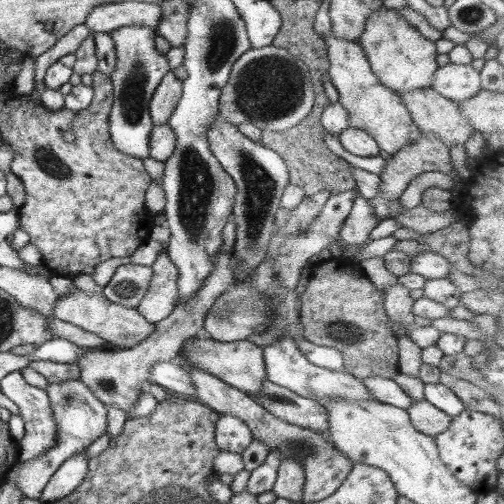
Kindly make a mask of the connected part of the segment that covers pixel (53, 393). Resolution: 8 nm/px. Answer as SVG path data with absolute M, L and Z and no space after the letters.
M79 379L50 382L46 394L57 424L56 444L36 459L17 461L6 476L8 482L19 486L22 494L32 500L39 500L45 484L48 484L49 479L60 466L63 466L75 454L87 450L94 440L107 432L107 407L94 397L94 393L84 385L84 382L80 382Z

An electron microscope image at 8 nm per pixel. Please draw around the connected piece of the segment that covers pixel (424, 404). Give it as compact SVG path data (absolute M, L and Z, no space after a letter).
M426 400L412 404L407 412L414 428L431 437L444 432L452 420L449 414L430 405Z

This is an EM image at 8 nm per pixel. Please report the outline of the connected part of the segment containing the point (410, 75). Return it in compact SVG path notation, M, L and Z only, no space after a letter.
M382 5L374 14L370 14L359 36L359 43L374 74L396 94L402 96L411 90L431 87L433 74L439 67L435 42L424 38L406 18L399 15L397 9Z

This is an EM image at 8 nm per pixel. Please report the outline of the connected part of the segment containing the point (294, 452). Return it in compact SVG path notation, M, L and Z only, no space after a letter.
M182 352L177 354L171 362L182 368L190 376L195 396L198 398L199 403L208 406L208 408L221 415L230 414L243 420L244 424L250 428L253 440L263 442L270 452L277 450L281 460L294 459L298 463L302 463L302 469L306 471L306 480L303 486L303 503L318 502L328 498L328 496L336 492L336 489L352 471L353 463L330 440L326 441L322 432L311 428L302 428L301 426L296 426L296 424L288 424L285 420L276 418L276 416L254 402L248 394L234 388L234 386L229 386L226 382L214 377L214 375L194 367L182 355Z

